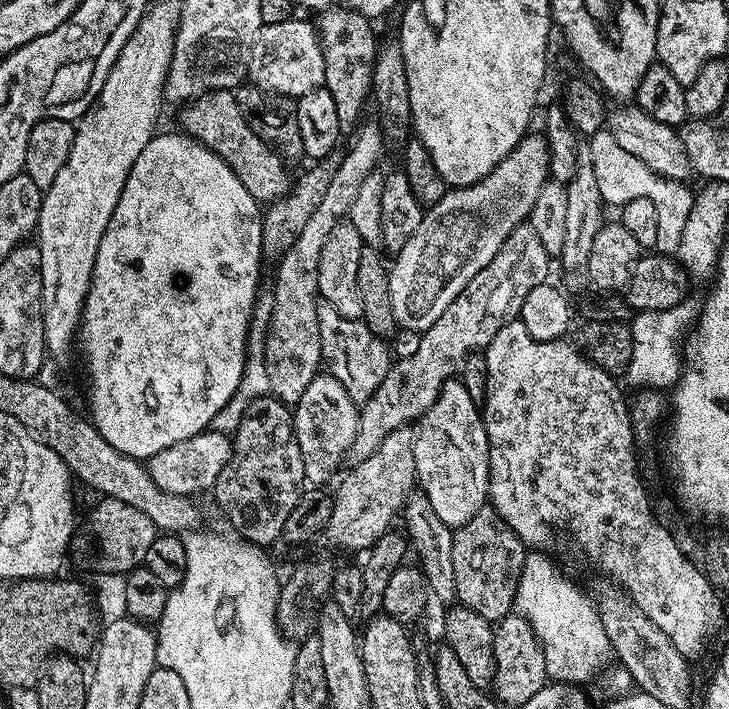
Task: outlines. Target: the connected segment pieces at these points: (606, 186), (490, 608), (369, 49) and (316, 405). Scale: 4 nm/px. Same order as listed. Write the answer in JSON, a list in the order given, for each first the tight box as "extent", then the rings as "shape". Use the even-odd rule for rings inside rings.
[{"extent":[589,128,694,254],"shape":[[[603,128],[589,137],[590,150],[592,152],[592,166],[598,181],[601,196],[605,203],[623,206],[630,201],[646,197],[653,202],[657,214],[657,240],[655,249],[662,254],[675,253],[681,236],[684,233],[684,226],[688,215],[694,205],[694,194],[678,180],[664,178],[651,170],[644,161],[634,154],[626,152],[618,144],[617,136],[611,129]]]},{"extent":[452,506,526,622],"shape":[[[485,506],[452,533],[455,599],[489,622],[499,622],[513,611],[526,546],[495,508]]]},{"extent":[318,8,378,134],"shape":[[[329,8],[319,13],[318,39],[324,59],[324,87],[330,90],[334,106],[338,106],[341,133],[348,134],[357,127],[368,91],[373,91],[373,68],[378,39],[372,33],[373,21],[354,9]]]},{"extent":[292,372,362,486],"shape":[[[326,372],[317,373],[292,412],[292,433],[302,454],[305,481],[324,486],[333,476],[338,456],[351,449],[362,423],[359,407],[353,403],[345,383]]]}]

